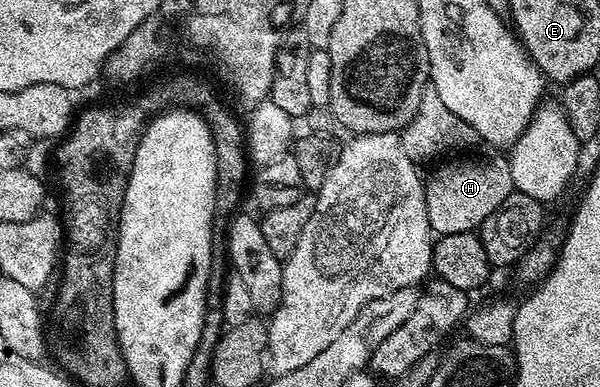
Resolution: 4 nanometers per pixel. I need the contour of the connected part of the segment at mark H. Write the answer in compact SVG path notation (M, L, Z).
M496 154L493 160L464 160L461 164L448 164L432 177L427 177L424 186L426 214L437 237L446 234L476 232L510 198L514 190L514 177L510 175L508 156Z

